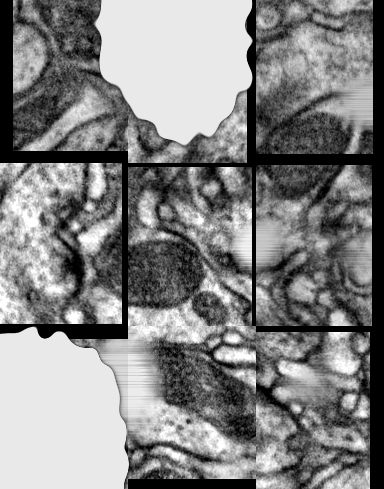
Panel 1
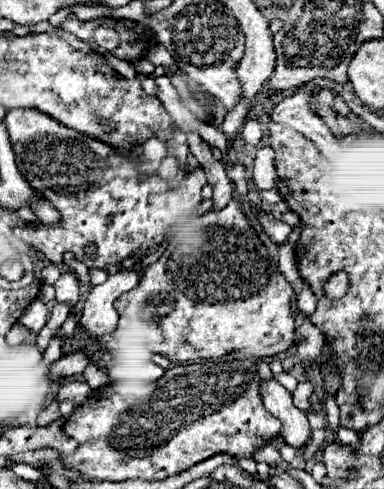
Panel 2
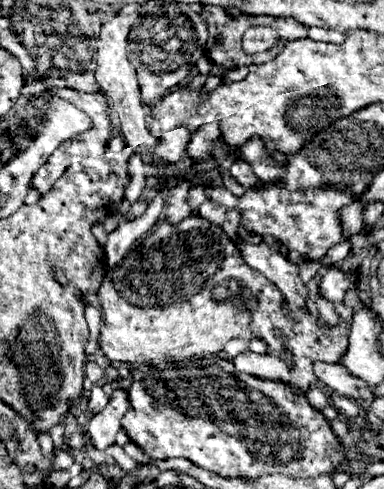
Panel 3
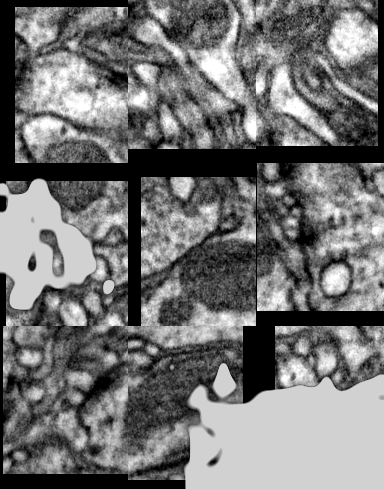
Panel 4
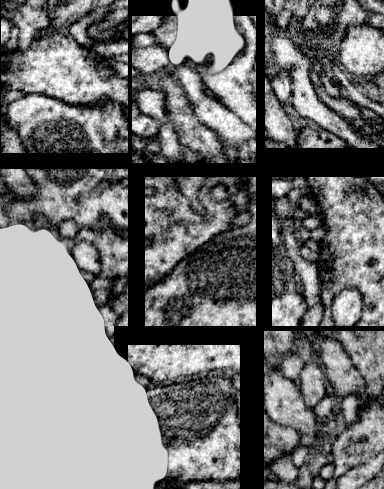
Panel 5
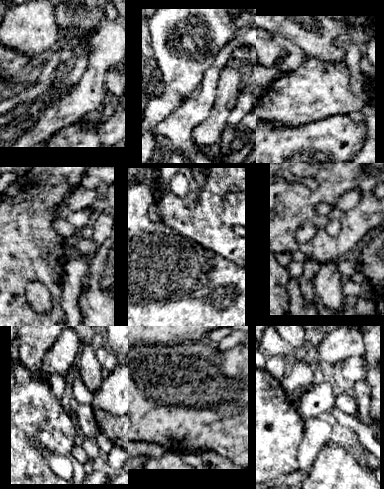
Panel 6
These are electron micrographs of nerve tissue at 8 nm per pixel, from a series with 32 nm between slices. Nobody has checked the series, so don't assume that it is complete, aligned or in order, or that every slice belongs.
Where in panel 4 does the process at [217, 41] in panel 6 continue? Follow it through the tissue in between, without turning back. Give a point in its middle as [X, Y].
[198, 14]

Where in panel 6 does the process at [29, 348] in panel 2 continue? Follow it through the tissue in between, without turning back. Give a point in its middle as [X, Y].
[354, 369]

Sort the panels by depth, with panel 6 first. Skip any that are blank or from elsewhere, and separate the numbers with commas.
6, 5, 4, 2, 1, 3

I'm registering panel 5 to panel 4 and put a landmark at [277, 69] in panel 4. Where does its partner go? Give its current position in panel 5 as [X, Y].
[299, 75]

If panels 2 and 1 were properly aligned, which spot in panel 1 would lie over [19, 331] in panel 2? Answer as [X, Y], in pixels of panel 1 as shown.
[355, 340]

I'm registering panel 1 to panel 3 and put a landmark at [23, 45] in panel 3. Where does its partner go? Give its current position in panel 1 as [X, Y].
[49, 23]

